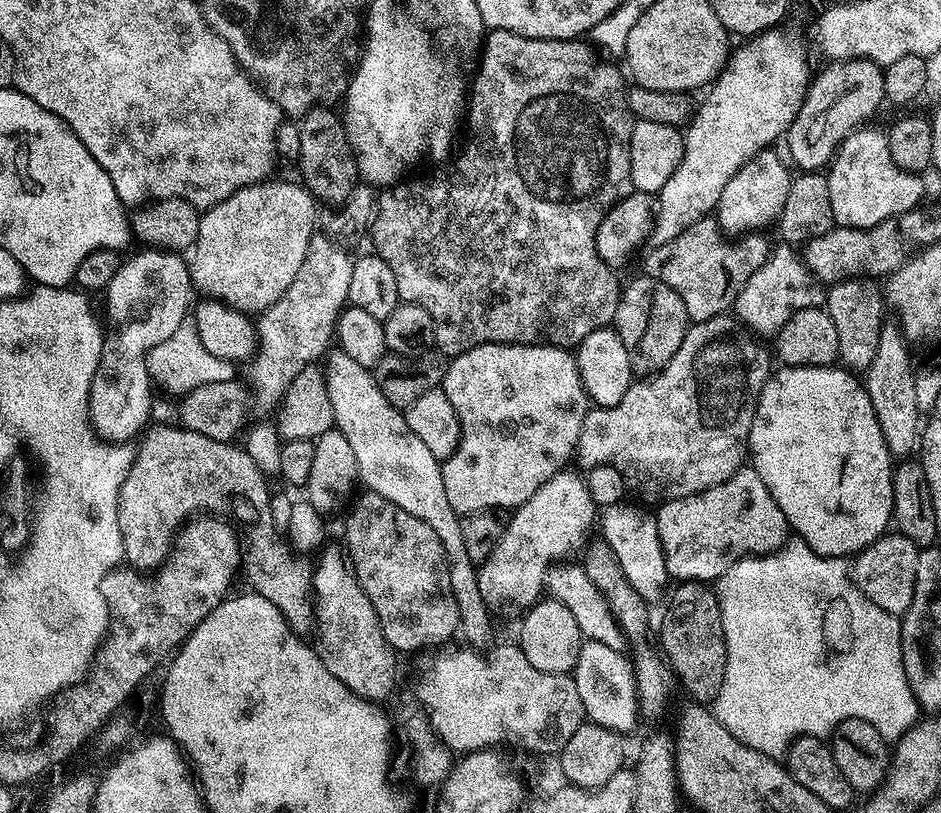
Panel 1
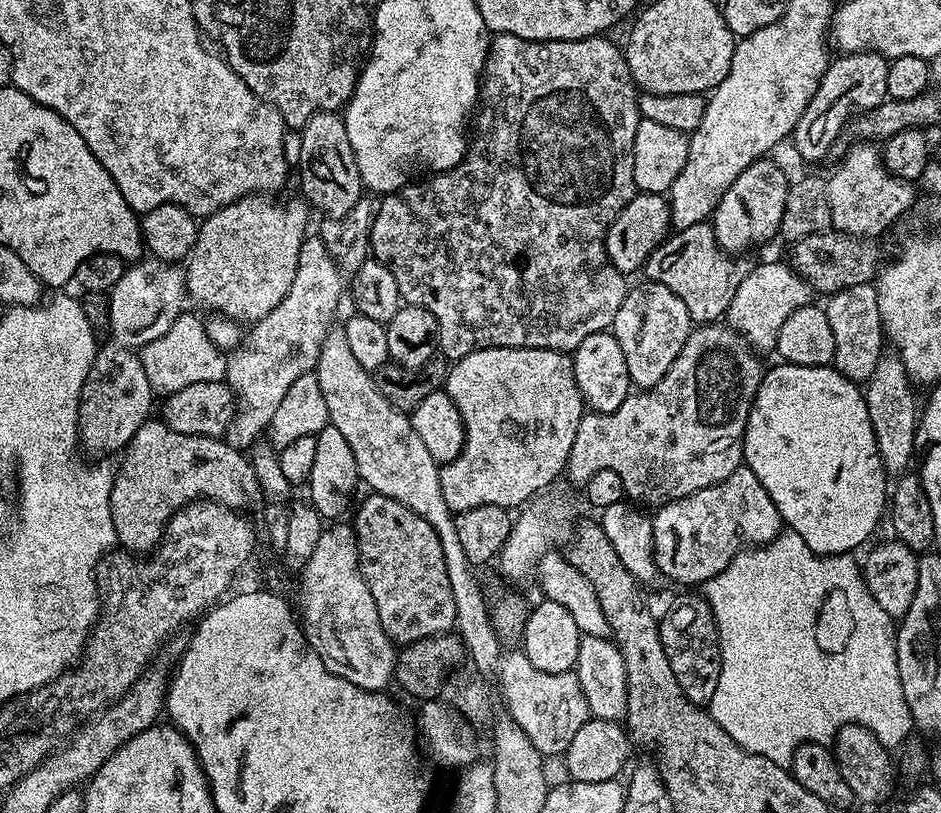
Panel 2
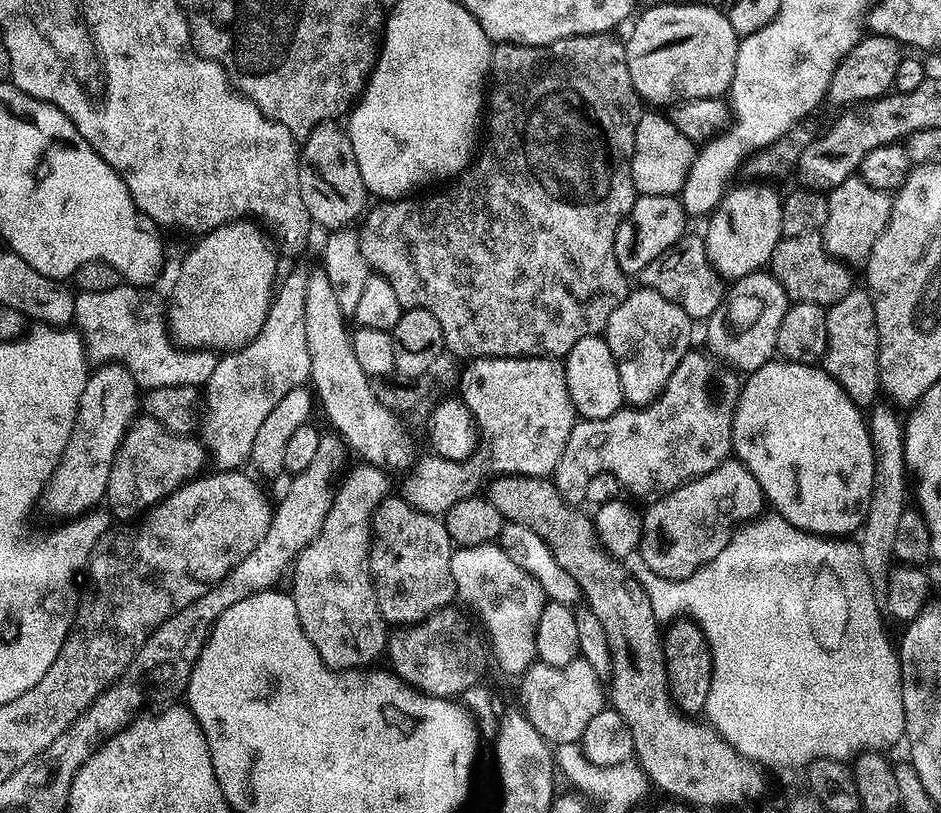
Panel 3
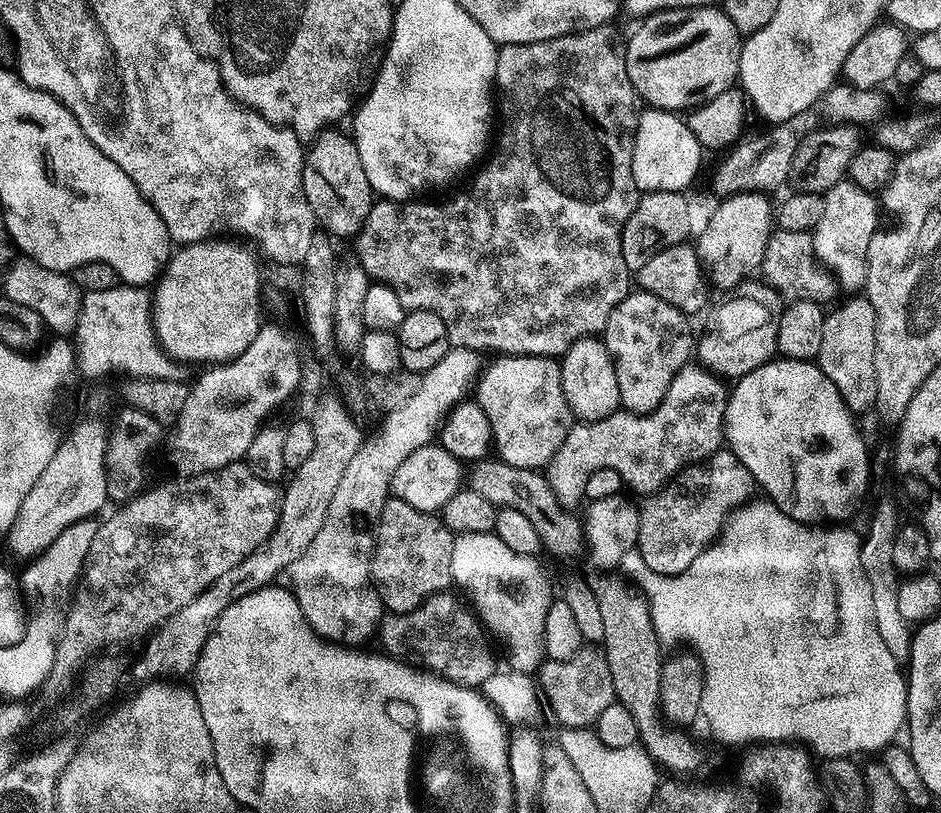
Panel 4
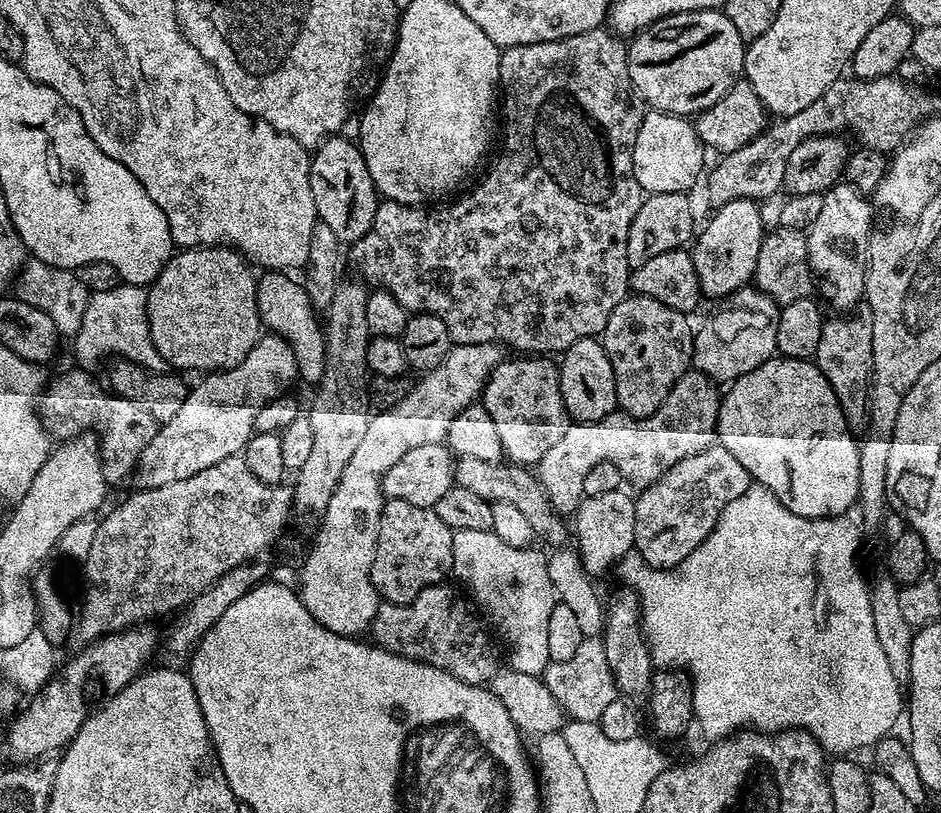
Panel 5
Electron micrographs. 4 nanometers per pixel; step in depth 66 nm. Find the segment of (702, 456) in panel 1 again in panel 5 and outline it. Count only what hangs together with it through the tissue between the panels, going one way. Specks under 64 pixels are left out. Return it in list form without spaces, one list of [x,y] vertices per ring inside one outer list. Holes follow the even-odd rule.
[[[689,370],[654,414],[637,418],[617,410],[594,422],[569,423],[566,434],[562,434],[561,440],[535,465],[534,475],[548,492],[554,510],[565,518],[579,508],[585,497],[586,474],[600,462],[614,462],[625,482],[637,484],[640,490],[648,488],[662,478],[674,462],[682,462],[682,458],[690,458],[717,443],[716,423],[721,399],[721,389],[714,386],[712,380]]]

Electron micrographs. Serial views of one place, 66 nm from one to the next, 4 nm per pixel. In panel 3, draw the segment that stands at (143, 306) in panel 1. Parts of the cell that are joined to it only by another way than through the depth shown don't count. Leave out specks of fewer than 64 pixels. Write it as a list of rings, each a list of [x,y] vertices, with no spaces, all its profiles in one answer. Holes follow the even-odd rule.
[[[121,363],[101,364],[89,375],[78,402],[70,442],[66,442],[66,450],[48,480],[46,500],[48,496],[48,504],[54,511],[76,516],[95,509],[99,505],[96,503],[105,499],[112,464],[124,442],[124,433],[137,419],[141,404],[142,389]]]

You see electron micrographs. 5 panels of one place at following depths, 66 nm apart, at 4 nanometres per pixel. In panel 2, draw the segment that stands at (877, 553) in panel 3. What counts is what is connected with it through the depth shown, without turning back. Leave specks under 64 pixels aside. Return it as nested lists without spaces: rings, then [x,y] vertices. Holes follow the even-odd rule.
[[[895,354],[881,355],[874,373],[864,386],[867,410],[875,432],[875,441],[878,443],[879,456],[882,458],[885,472],[892,478],[904,474],[911,467],[910,460],[917,447],[919,411],[912,388],[914,389],[914,386],[906,374],[905,366]]]

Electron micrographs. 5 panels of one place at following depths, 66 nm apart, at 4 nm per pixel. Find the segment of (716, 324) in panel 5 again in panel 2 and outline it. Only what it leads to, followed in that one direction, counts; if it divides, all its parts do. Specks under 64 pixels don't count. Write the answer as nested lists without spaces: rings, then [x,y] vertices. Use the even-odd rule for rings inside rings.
[[[766,262],[751,267],[738,286],[734,299],[726,313],[729,327],[736,329],[753,349],[773,351],[776,347],[778,330],[794,309],[804,308],[814,298],[812,287],[795,272],[789,263]]]

